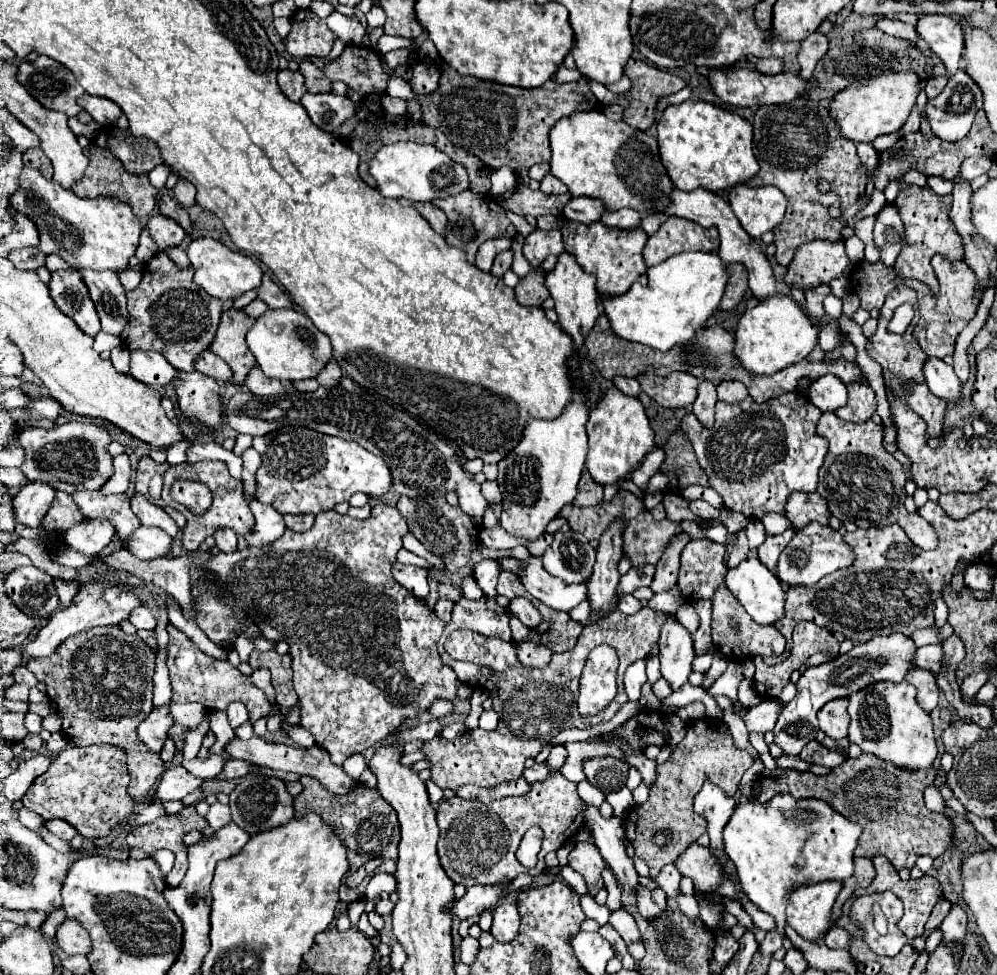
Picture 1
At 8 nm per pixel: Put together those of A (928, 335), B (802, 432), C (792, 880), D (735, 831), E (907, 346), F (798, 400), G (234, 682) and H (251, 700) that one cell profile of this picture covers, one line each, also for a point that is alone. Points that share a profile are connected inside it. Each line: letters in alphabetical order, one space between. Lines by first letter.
A
B F
C D
E
G H

